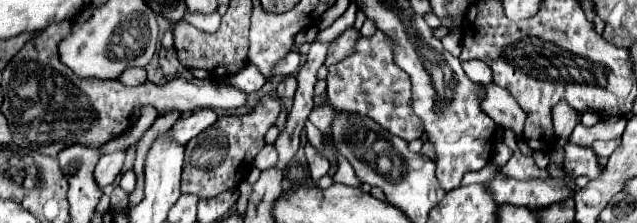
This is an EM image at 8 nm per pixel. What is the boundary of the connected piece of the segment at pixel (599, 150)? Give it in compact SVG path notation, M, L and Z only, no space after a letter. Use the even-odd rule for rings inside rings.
M595 141L593 143L593 151L599 155L599 157L609 157L615 149L619 147L619 141Z

